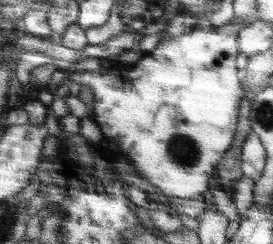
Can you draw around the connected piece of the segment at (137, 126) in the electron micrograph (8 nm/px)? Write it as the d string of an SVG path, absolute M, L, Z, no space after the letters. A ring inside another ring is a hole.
M232 19L229 24L223 26L213 27L211 24L201 22L195 26L188 34L184 36L172 37L172 39L166 39L161 41L156 48L148 53L142 60L136 64L132 64L126 67L122 72L120 68L108 69L101 68L94 71L85 71L80 73L73 69L67 71L67 81L75 82L81 86L90 86L95 94L95 106L96 106L96 122L101 128L102 133L107 139L111 139L124 152L124 156L140 170L140 174L150 180L154 186L158 186L160 190L158 192L164 193L167 197L182 199L182 200L201 200L202 192L206 192L210 188L208 180L212 178L212 174L216 174L216 168L218 166L218 160L221 160L222 156L227 150L229 150L232 141L234 139L234 132L236 132L236 124L238 124L238 108L240 108L240 98L242 98L242 85L238 80L238 68L236 68L236 54L240 46L237 44L237 40L240 38L240 32L242 28L248 26L248 19Z

